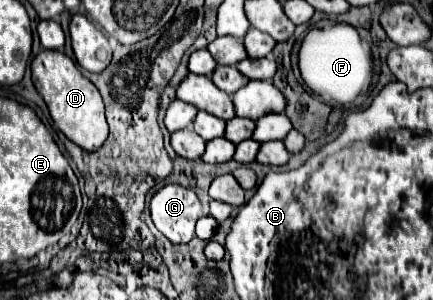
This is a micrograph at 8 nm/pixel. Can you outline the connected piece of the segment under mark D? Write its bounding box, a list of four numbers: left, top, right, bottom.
[32,49,108,151]

